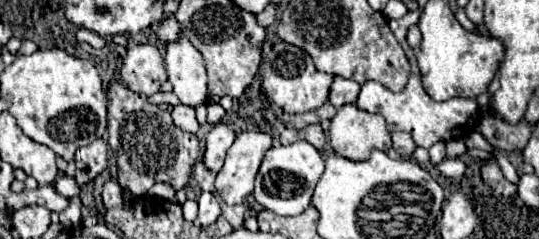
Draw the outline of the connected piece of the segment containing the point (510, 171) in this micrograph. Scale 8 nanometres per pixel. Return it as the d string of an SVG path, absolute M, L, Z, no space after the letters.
M494 149L494 156L504 177L511 183L517 185L520 177L518 176L514 166L508 160L506 154L499 149Z

